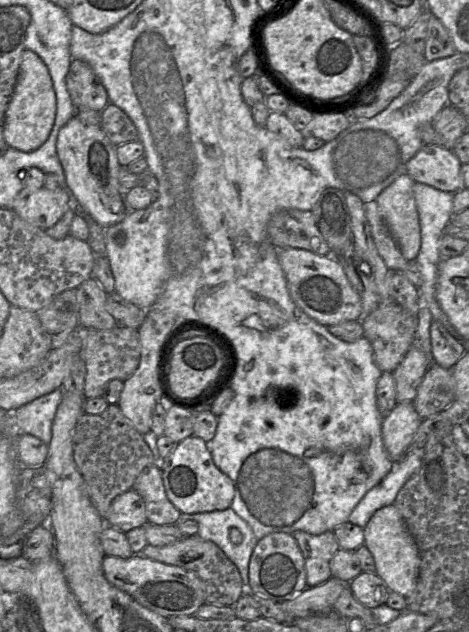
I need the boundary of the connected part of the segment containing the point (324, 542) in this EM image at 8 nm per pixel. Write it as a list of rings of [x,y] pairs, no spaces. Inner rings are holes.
[[[296,531],[292,535],[304,558],[307,586],[315,587],[326,582],[332,576],[330,561],[340,549],[334,532],[312,535]]]

